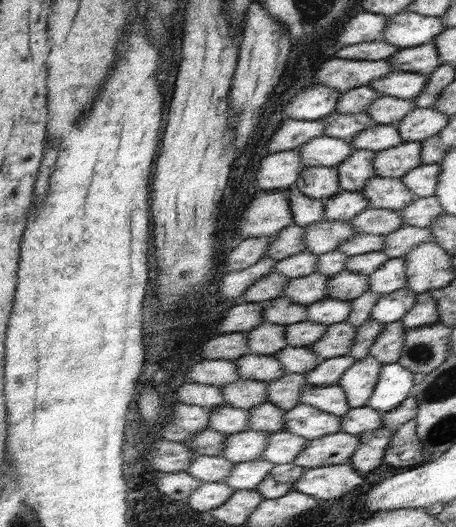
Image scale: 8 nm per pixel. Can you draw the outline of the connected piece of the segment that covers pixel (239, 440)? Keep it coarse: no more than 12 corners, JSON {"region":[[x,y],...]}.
{"region":[[265,431],[229,434],[219,455],[235,464],[257,460],[267,447]]}

